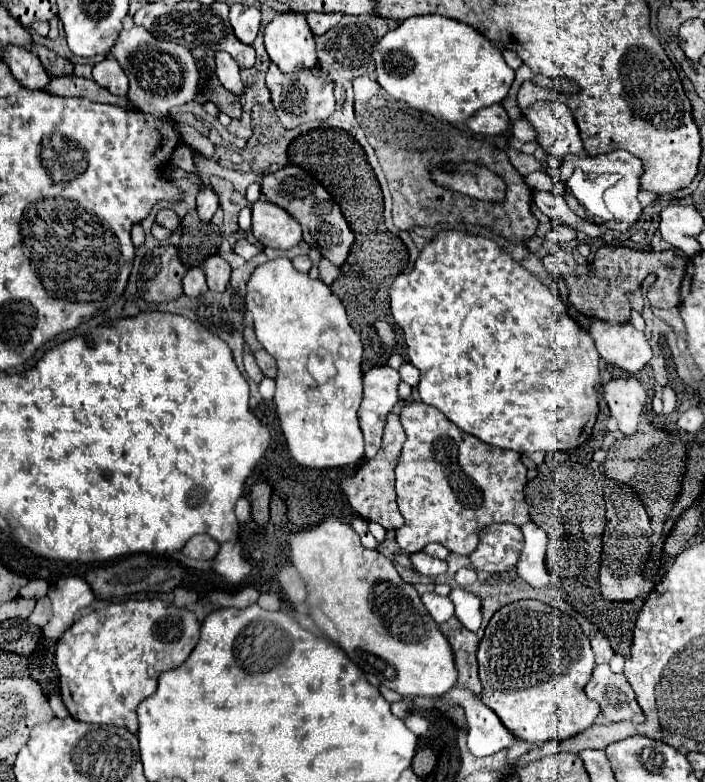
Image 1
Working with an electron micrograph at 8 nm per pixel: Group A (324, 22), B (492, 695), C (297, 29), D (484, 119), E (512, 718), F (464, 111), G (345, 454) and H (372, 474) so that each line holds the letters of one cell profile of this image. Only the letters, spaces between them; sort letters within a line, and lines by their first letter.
A
B E
C
D
F
G
H

